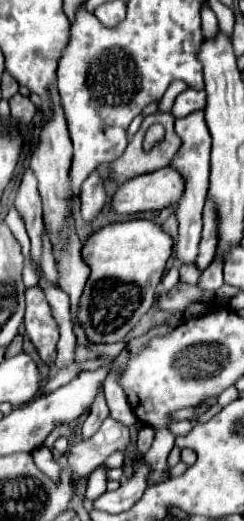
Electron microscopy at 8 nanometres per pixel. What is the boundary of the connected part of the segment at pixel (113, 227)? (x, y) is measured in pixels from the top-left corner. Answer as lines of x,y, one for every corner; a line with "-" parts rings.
137,218
109,224
87,238
83,258
87,258
87,264
91,266
91,276
83,292
79,322
91,342
111,344
123,340
141,316
149,312
171,252
173,236
153,220

